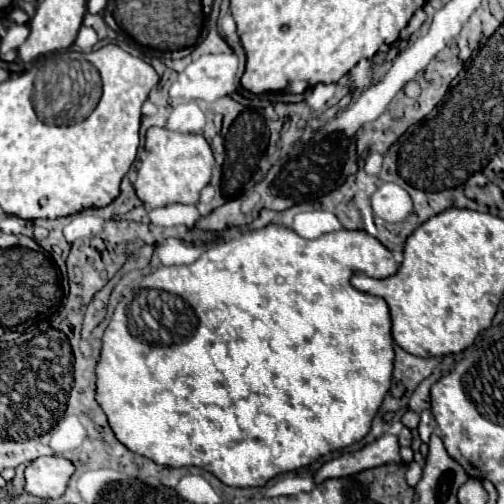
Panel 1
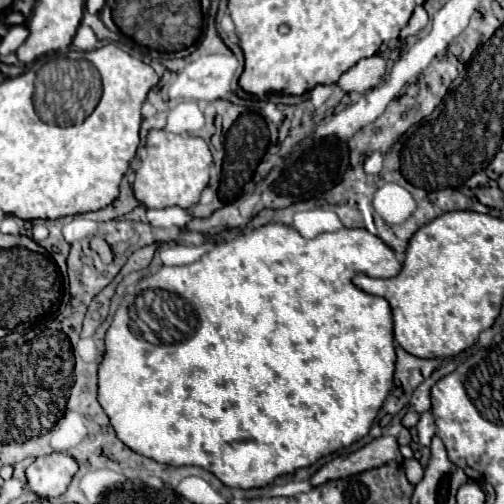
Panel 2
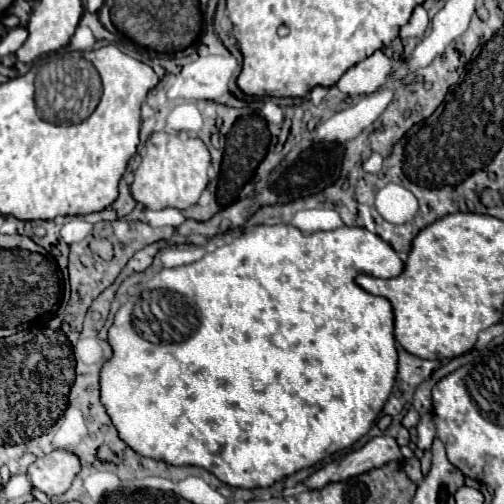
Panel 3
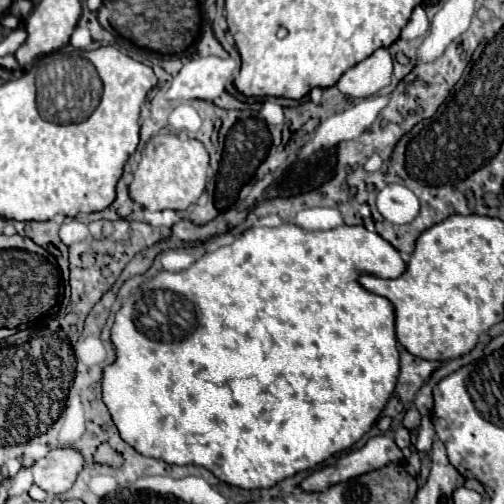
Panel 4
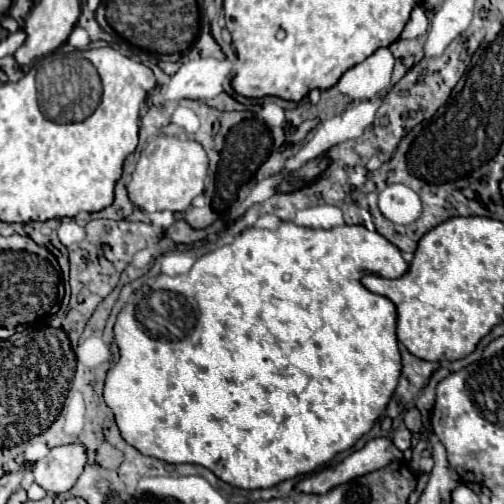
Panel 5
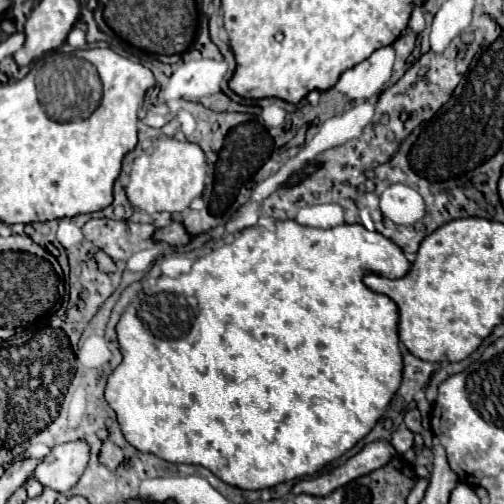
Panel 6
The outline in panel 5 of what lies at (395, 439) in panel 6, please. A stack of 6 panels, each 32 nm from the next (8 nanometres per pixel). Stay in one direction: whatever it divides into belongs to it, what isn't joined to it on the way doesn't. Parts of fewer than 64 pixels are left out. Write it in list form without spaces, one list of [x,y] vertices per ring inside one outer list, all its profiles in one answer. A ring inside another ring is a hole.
[[[400,426],[400,428],[394,430],[392,442],[396,444],[398,450],[406,450],[406,448],[410,448],[410,444],[412,444],[410,440],[412,440],[412,432],[410,432],[406,426]]]

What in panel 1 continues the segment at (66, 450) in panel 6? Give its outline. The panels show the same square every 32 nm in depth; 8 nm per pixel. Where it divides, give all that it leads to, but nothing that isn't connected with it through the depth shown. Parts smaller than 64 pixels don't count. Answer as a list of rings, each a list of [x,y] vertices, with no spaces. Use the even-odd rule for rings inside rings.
[[[40,456],[24,470],[26,476],[24,490],[26,494],[36,496],[44,502],[56,500],[64,494],[72,474],[74,474],[74,466],[70,460],[62,456]]]

